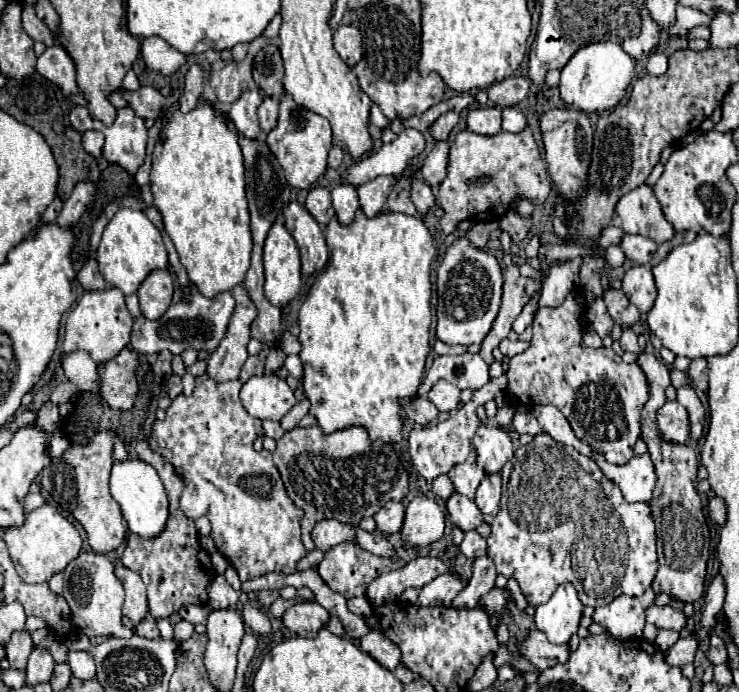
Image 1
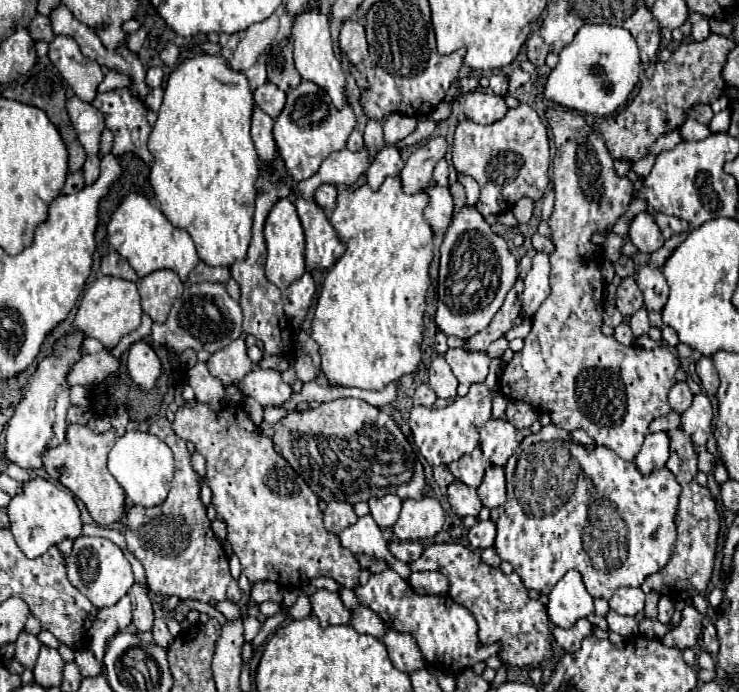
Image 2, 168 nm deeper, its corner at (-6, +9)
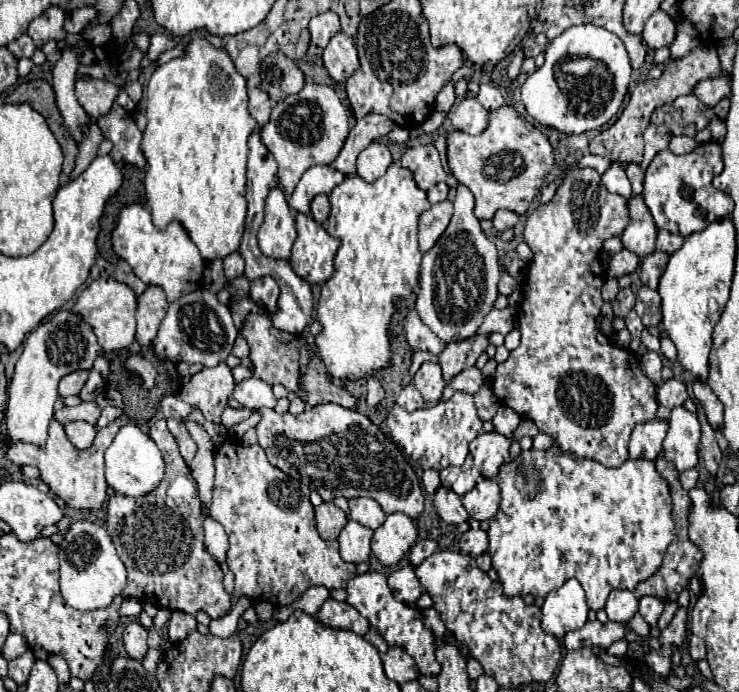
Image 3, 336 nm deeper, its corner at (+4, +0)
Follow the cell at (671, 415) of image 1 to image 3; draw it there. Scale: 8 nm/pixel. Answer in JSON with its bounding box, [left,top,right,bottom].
[656,378,688,408]

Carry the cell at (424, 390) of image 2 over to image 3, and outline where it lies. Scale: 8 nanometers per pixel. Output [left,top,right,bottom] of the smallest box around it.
[396,386,426,410]

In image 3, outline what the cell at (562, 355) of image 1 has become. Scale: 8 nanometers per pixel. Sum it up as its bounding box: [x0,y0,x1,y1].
[492,166,658,468]

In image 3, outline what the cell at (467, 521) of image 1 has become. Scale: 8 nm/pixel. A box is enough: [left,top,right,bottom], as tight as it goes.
[434,486,468,524]

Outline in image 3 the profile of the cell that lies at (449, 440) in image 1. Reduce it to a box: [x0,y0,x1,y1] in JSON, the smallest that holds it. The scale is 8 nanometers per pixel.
[388,392,482,470]

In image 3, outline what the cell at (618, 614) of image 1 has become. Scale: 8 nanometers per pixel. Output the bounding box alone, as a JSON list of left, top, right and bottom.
[604,590,638,624]

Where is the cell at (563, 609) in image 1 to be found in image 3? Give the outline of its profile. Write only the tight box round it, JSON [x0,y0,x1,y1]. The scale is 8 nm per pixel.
[542,578,588,638]

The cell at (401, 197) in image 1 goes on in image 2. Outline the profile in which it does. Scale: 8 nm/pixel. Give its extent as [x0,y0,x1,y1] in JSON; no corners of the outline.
[400,137,448,193]

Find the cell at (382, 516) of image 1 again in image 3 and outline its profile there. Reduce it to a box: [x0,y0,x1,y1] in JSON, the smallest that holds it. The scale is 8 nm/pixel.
[348,498,386,530]

